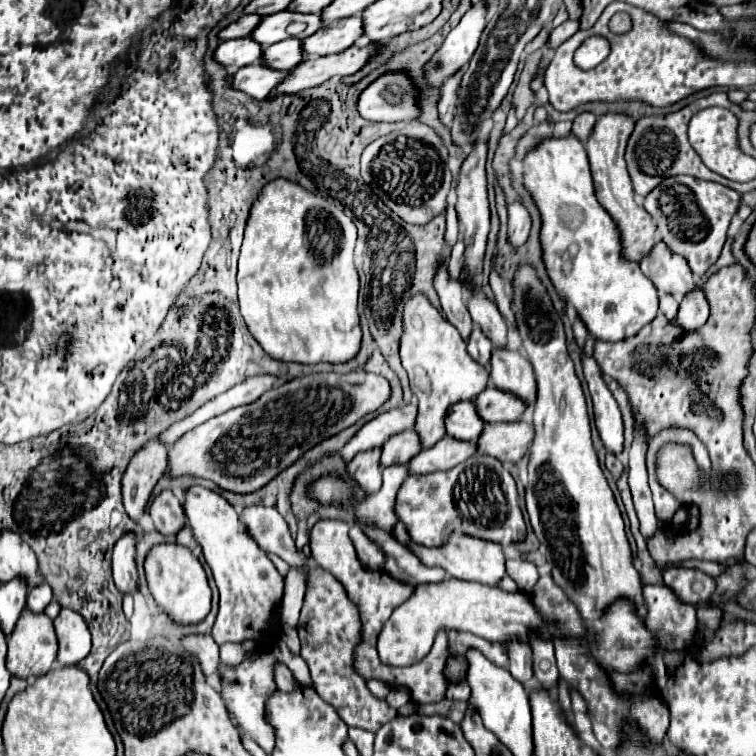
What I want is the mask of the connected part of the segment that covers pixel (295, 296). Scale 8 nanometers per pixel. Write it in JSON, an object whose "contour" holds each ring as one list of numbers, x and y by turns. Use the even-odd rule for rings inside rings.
{"contour":[[278,178,266,184,250,212,238,260,240,314,264,352,278,362,344,364,358,356,362,326,358,314,360,280,354,266,356,226,324,196,312,194,296,182]]}

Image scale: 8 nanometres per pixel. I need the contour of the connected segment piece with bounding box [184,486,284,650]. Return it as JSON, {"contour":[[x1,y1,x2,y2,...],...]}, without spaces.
{"contour":[[192,486,186,492,184,510,220,590,220,610,212,628,214,642,220,646,226,642,240,644,252,640,256,648,262,650,270,638,270,628,274,626,272,616,282,600,284,578,278,574,268,554,248,534,246,524,224,496,202,486]]}

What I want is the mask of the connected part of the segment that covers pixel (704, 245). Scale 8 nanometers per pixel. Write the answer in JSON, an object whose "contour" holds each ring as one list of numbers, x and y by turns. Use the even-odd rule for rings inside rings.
{"contour":[[692,176,664,178,644,200,644,208,656,220,662,242,674,252,686,258,694,276,706,274,706,270,718,260,726,242,726,230,740,206,740,194,728,186,696,180]]}

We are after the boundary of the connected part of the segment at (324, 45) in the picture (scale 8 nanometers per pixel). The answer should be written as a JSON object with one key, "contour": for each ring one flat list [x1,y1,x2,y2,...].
{"contour":[[358,16,334,20,330,26,320,28,310,38,302,40,304,56,328,56,338,54,354,44,362,36,362,20]]}

